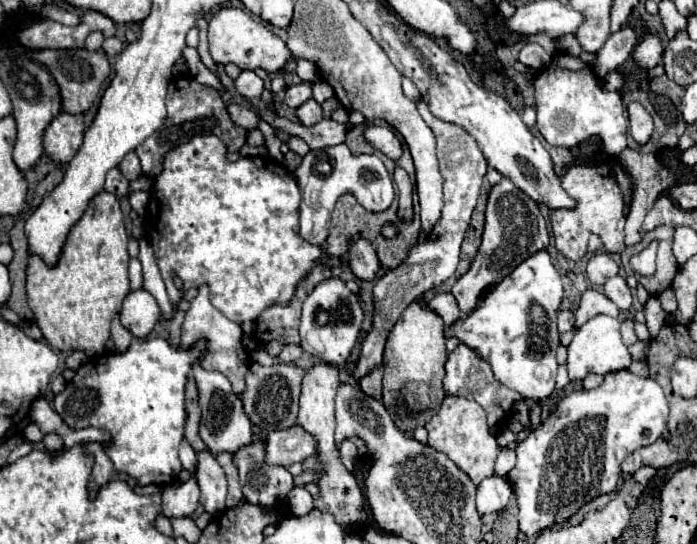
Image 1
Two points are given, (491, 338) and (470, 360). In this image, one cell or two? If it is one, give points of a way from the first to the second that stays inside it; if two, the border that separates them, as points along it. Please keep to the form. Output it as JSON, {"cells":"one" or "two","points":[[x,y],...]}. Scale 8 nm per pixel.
{"cells":"two","points":[[461,342],[480,353],[481,358],[484,358],[492,366],[494,377],[506,387],[520,393],[523,398]]}

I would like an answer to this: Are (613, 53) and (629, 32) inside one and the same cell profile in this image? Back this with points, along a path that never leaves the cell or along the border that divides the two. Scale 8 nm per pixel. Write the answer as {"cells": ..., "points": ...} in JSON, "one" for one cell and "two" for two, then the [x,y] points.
{"cells":"one","points":[[614,55]]}

